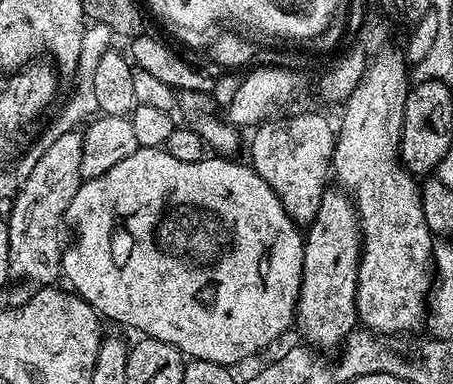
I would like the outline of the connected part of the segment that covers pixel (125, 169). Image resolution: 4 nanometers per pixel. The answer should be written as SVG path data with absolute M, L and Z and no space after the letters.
M139 147L132 157L124 157L120 165L112 165L108 173L95 179L88 179L79 185L72 206L72 217L78 226L78 235L82 244L78 255L67 254L62 260L64 279L71 283L73 294L84 300L103 320L115 319L147 339L159 339L172 345L183 356L190 359L203 359L223 365L235 365L241 359L250 359L257 351L274 343L286 330L296 323L298 309L298 290L302 284L302 266L304 265L304 235L299 224L288 217L280 197L258 176L253 167L245 162L233 163L230 157L205 157L193 162L178 161L160 147Z

